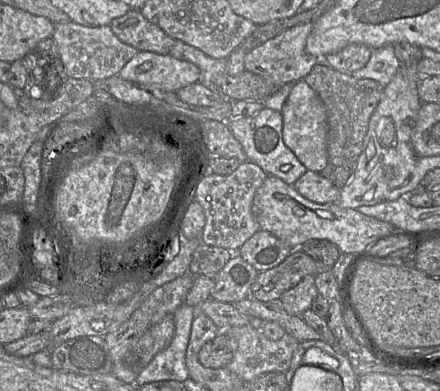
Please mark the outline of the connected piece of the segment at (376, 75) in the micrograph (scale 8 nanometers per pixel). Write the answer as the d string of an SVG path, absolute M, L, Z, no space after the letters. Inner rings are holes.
M391 45L372 49L367 64L351 73L357 79L372 79L386 86L395 76L401 62Z

